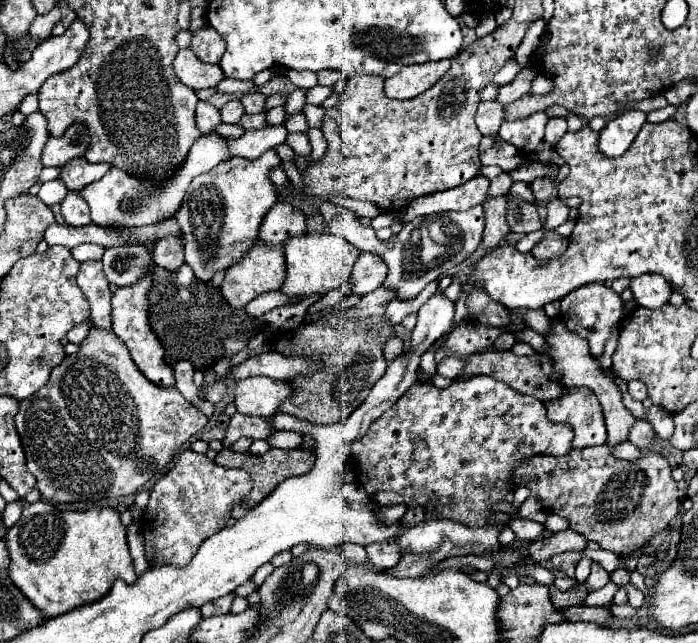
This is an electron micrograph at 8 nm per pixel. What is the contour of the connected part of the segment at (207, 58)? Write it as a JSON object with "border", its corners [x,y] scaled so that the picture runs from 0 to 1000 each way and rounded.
{"border":[[[291,40],[277,53],[271,75],[277,75],[277,84],[285,93],[291,93],[297,100],[311,100],[322,81],[322,65],[308,44]]]}

